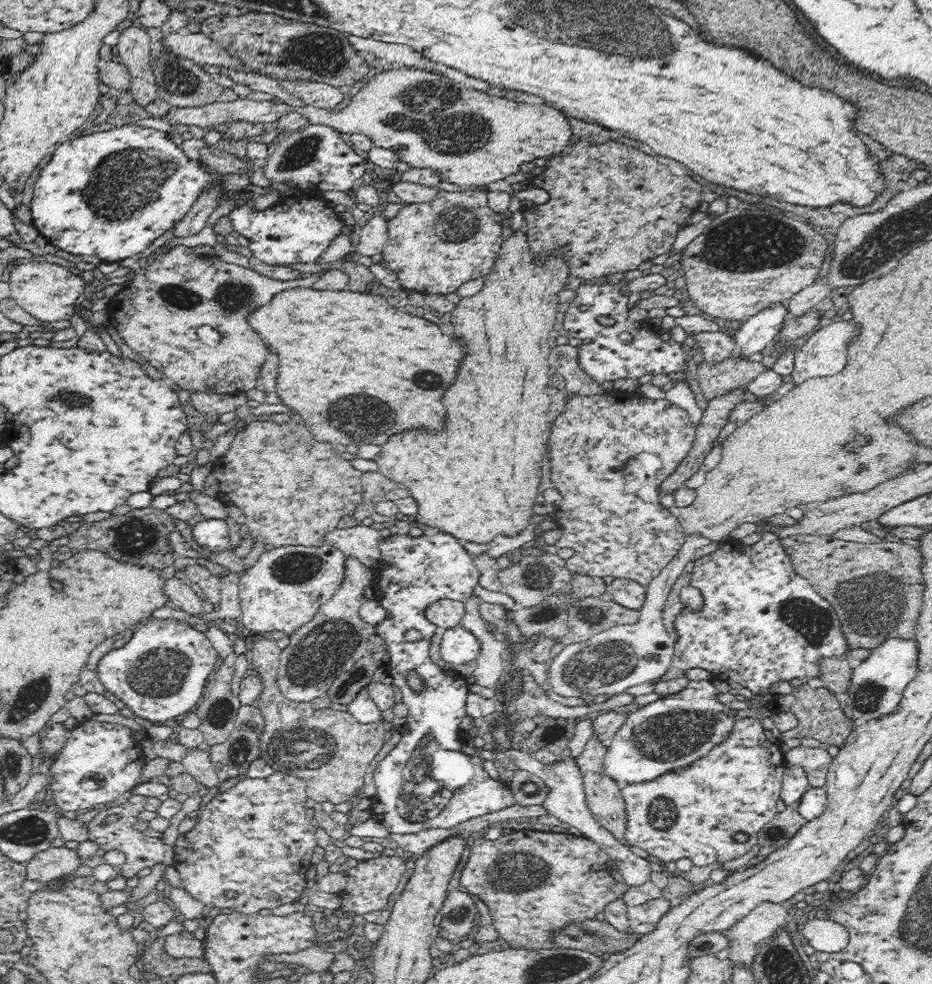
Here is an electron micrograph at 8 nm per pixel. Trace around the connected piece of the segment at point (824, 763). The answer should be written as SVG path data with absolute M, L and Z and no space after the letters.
M799 745L784 753L785 764L801 766L806 770L808 782L814 788L825 786L832 759L830 754L821 747L811 748Z

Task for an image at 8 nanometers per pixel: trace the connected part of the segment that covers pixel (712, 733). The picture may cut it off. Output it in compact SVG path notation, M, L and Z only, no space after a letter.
M711 680L691 681L680 692L630 712L607 746L605 773L620 786L648 782L704 758L714 746L728 738L735 719L728 704L718 700L718 690Z

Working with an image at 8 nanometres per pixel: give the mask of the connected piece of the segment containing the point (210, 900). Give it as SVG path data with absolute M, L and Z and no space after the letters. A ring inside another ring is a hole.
M274 771L266 778L244 778L230 790L212 793L198 809L195 827L177 838L173 847L173 866L180 873L183 889L208 909L231 908L236 912L254 915L264 909L295 903L304 889L311 884L306 881L310 858L318 845L314 826L306 816L307 785L293 774ZM226 892L234 892L232 898Z

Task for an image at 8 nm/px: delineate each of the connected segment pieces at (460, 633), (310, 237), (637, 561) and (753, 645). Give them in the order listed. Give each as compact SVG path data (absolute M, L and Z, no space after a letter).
M460 625L446 629L440 643L441 657L455 667L476 660L480 649L479 640Z
M305 195L300 197L288 197L280 199L276 205L273 205L263 211L256 210L254 203L248 202L246 205L237 206L232 209L230 214L233 230L240 232L242 236L249 239L249 248L253 252L253 262L269 265L291 265L308 264L309 262L317 262L317 258L330 246L330 243L344 229L344 222L339 213L334 211L334 205L322 200L313 200Z
M622 392L616 396L570 395L566 400L566 410L554 420L550 428L548 448L551 481L564 500L552 514L558 526L564 527L555 546L575 551L565 560L565 565L573 575L625 578L646 587L662 572L678 554L687 536L679 520L660 503L662 492L658 488L685 460L694 441L695 425L690 422L688 412L670 400L634 398L628 394L624 398Z
M775 530L761 536L753 546L729 541L714 552L694 560L689 584L700 590L704 604L697 611L684 607L676 615L674 628L678 639L671 666L661 677L662 681L680 679L690 668L704 668L715 679L736 682L753 694L766 694L777 682L820 677L820 658L844 658L847 654L850 646L832 604L795 571Z

